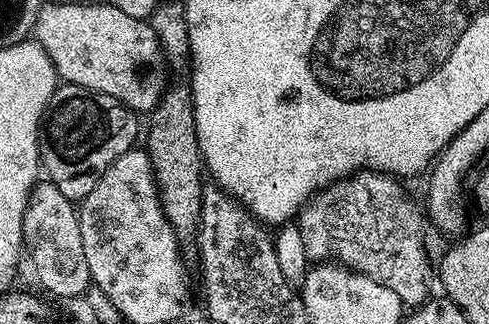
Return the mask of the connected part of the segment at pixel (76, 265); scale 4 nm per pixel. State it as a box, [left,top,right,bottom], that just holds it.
[21,180,91,298]

